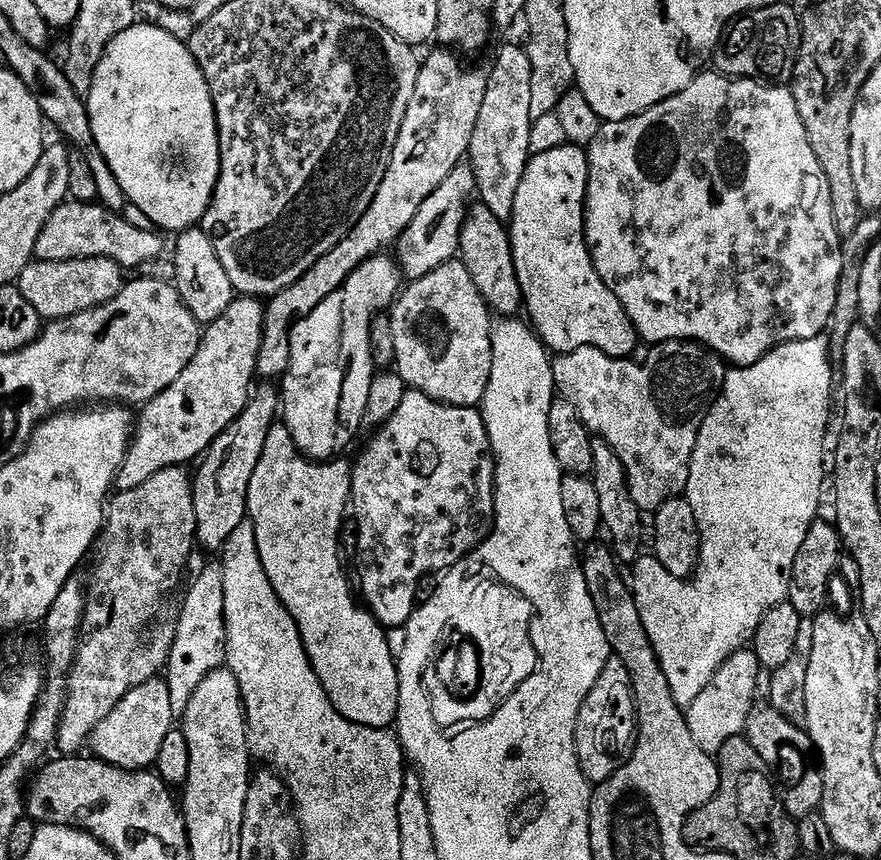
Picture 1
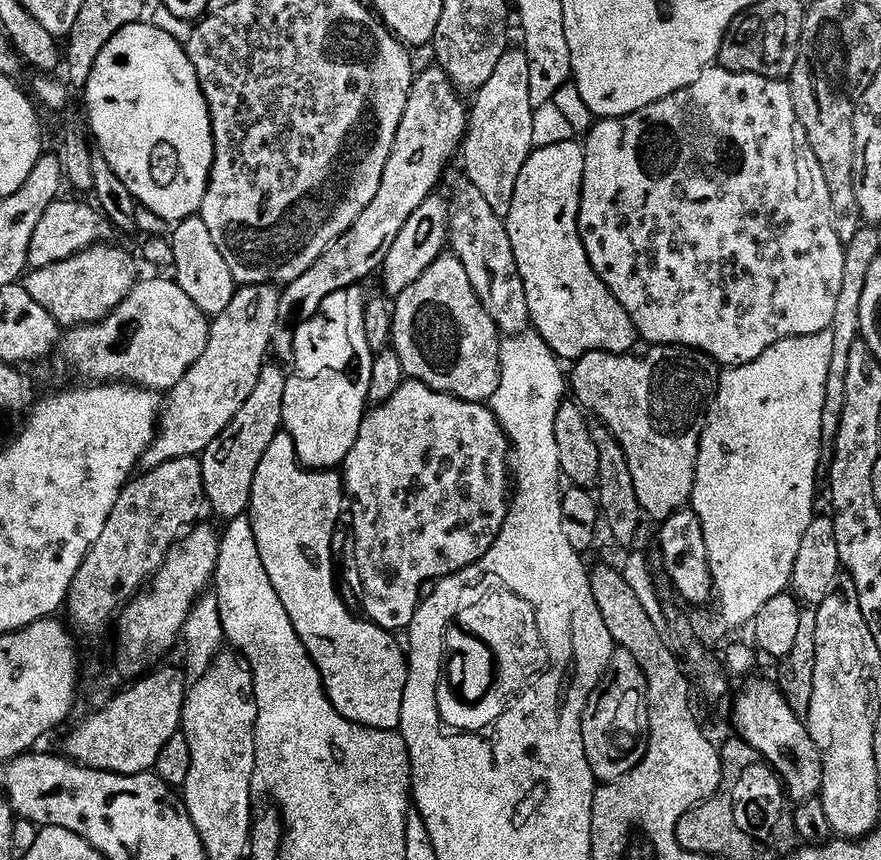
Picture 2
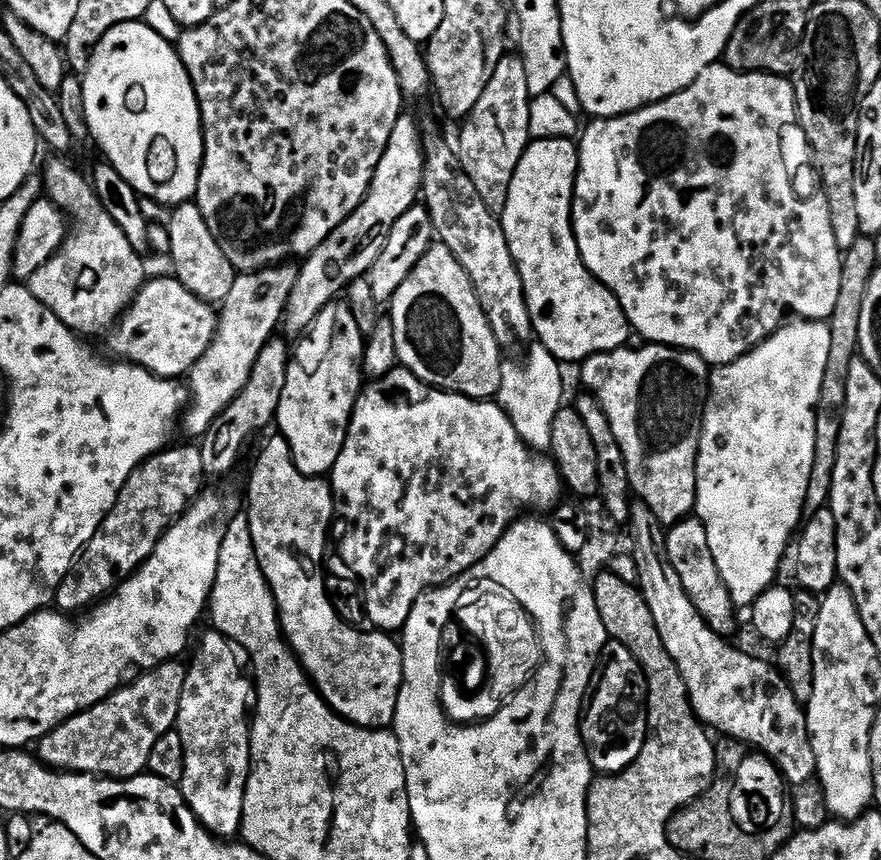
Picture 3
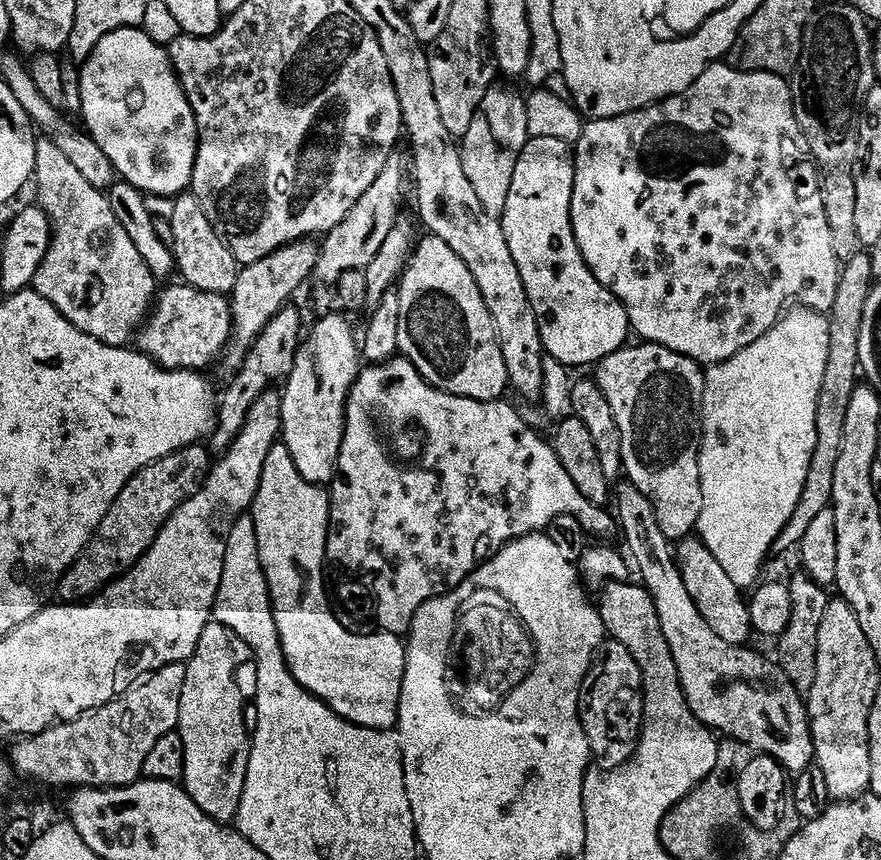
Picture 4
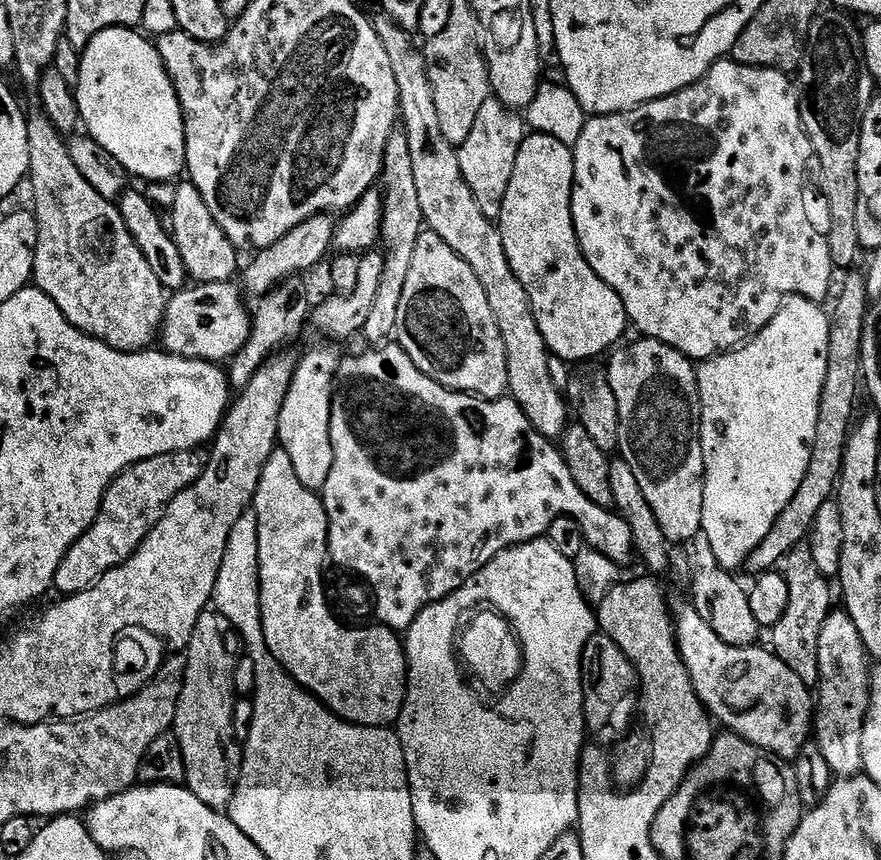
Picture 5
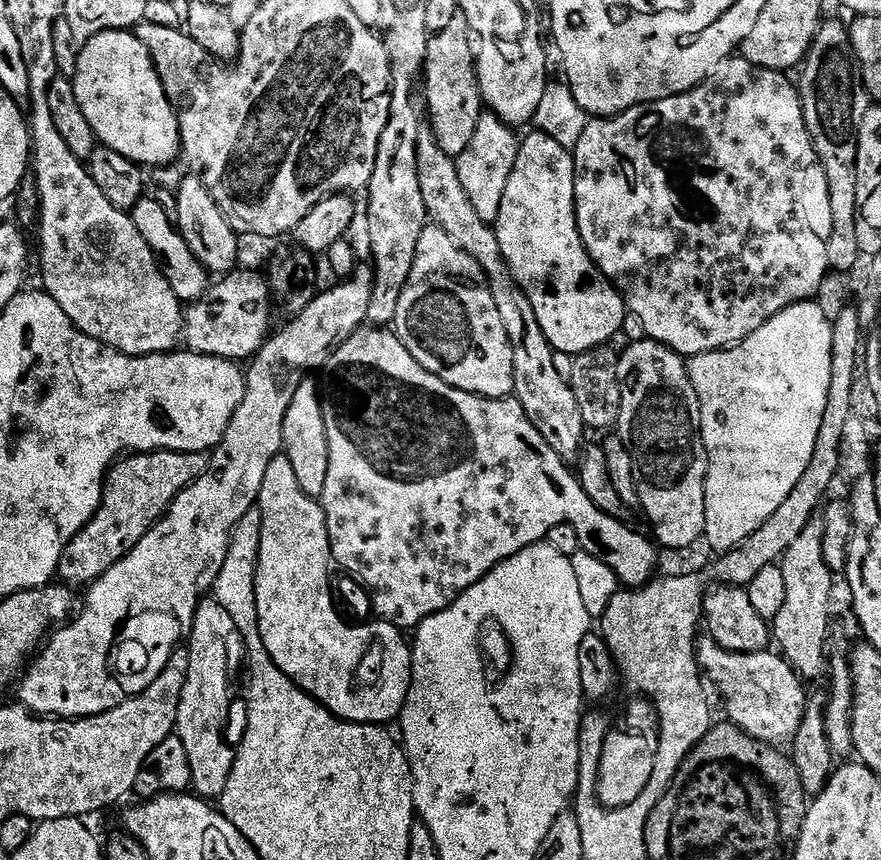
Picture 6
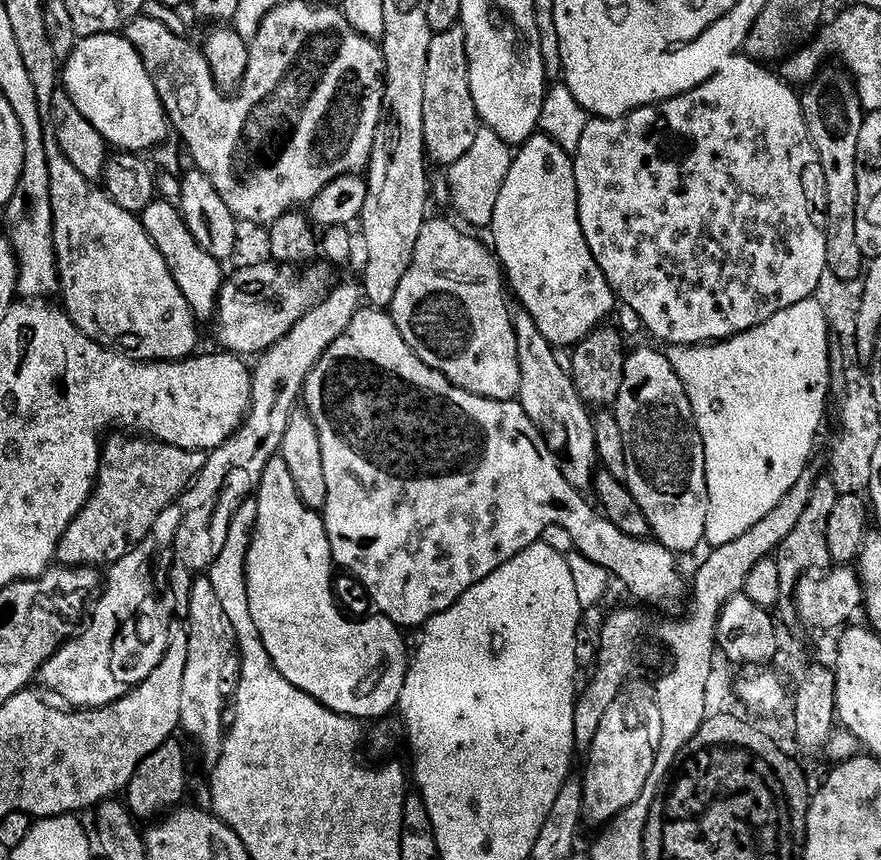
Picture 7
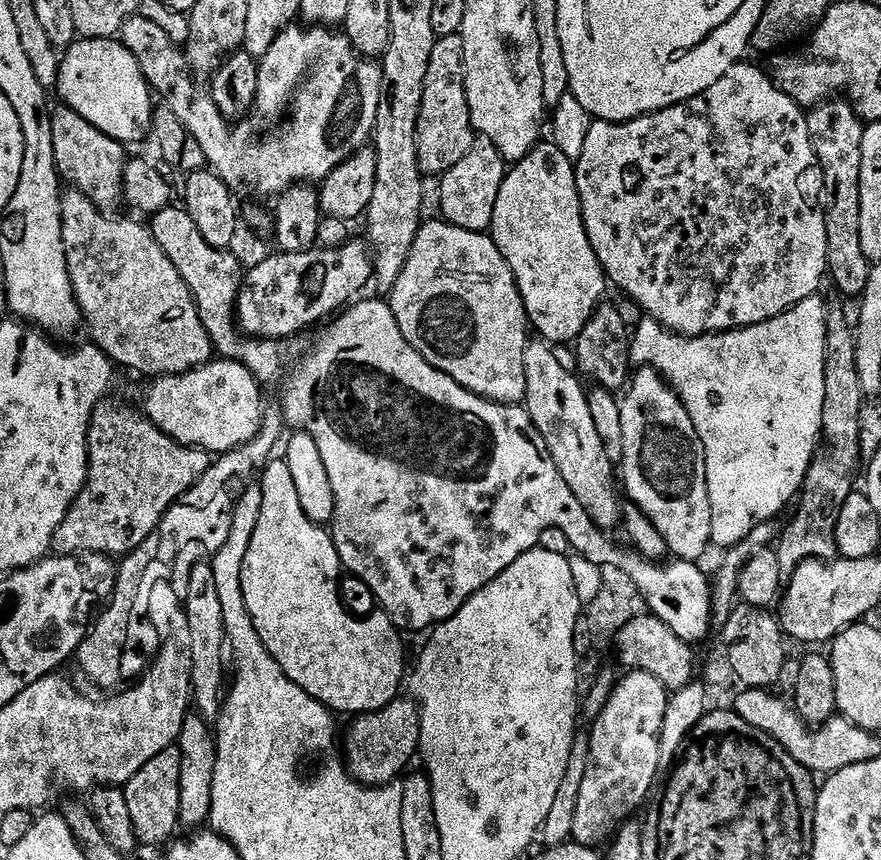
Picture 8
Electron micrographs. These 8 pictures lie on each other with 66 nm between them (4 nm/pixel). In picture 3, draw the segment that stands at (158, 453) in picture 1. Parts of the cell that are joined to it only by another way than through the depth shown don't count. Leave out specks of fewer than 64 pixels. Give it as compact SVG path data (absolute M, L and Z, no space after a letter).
M285 262L260 272L237 275L230 294L226 294L223 304L219 305L216 337L206 354L198 358L186 380L190 407L182 417L182 428L196 436L192 438L205 436L226 406L242 394L250 372L254 370L254 362L258 362L258 354L262 354L262 346L266 346L266 342L273 339L281 327L297 271L295 263Z

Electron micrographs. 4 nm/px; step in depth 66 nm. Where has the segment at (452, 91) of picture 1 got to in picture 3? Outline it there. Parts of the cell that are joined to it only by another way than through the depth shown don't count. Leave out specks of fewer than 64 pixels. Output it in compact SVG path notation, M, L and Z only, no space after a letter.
M401 114L398 122L394 122L394 134L390 134L386 154L382 154L382 162L378 162L378 170L374 170L372 185L368 187L364 201L299 265L282 321L285 337L303 336L320 316L320 311L339 297L336 296L339 292L341 295L357 278L368 275L390 238L394 222L398 222L406 210L417 207L423 187L422 128L416 125L414 117Z

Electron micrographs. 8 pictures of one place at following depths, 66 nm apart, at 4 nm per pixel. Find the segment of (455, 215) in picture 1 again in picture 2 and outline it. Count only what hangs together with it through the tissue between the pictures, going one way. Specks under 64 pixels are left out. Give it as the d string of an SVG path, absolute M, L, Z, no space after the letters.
M433 194L410 214L410 222L402 226L402 234L394 238L394 246L390 246L390 254L386 254L382 277L384 276L383 295L388 298L401 296L430 266L438 259L445 255L448 243L448 202L443 195Z

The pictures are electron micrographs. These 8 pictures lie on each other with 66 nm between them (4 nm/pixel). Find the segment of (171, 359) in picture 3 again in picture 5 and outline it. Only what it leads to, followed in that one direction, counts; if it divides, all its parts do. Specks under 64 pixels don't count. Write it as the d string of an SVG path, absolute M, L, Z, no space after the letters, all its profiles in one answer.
M223 280L222 282L214 282L213 284L197 283L195 286L192 286L196 288L191 288L191 286L185 286L181 288L179 292L175 293L175 295L173 295L171 299L169 299L168 310L164 315L164 327L162 329L163 351L169 352L172 356L185 356L186 358L190 358L191 360L210 360L213 362L228 362L231 361L232 357L237 356L242 350L242 348L246 346L248 342L248 336L252 333L254 316L253 313L250 311L250 308L248 312L247 306L244 305L245 293L241 291L239 287L237 287L238 289L236 289L234 285L235 283L229 282L227 280Z

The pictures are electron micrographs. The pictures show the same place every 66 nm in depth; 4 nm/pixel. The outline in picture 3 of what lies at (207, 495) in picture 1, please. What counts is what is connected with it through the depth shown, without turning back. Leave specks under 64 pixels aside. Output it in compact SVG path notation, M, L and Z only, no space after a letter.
M273 338L266 342L266 346L262 346L262 354L258 354L258 362L254 362L254 370L250 372L242 394L238 394L238 398L234 398L234 402L226 406L212 429L202 437L199 450L205 477L230 475L240 460L240 451L267 424L271 425L275 421L278 402L282 402L282 390L286 390L286 374L290 363L290 344L288 348L287 343L289 344L287 339Z

